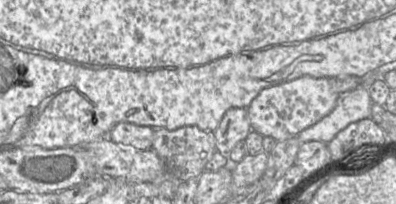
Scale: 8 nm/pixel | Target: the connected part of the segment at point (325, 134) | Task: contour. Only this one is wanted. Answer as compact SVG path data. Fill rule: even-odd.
M367 86L355 88L340 97L332 111L294 138L301 143L321 141L328 143L351 123L371 117L373 102Z

